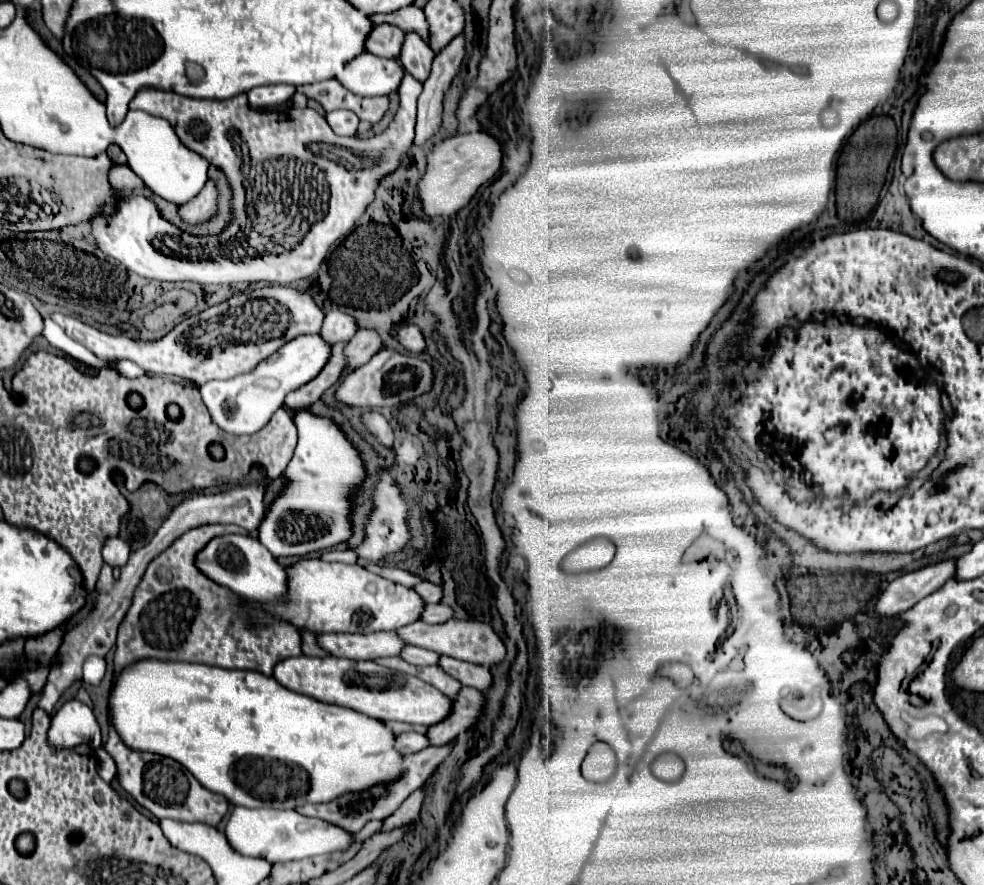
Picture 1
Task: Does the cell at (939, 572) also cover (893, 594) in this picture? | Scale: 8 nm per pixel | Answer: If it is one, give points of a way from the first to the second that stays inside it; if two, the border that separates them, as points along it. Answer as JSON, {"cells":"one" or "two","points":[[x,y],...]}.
{"cells":"one","points":[[923,578]]}

